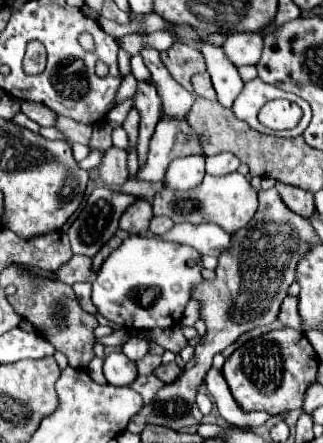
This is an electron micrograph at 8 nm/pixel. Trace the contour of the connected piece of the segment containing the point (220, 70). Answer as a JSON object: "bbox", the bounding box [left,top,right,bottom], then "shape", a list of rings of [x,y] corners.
{"bbox":[195,41,243,109],"shape":[[[197,41],[195,45],[205,55],[207,71],[209,71],[213,87],[217,91],[217,101],[223,107],[231,109],[235,97],[243,89],[243,81],[241,81],[241,77],[237,73],[237,67],[233,63],[229,63],[229,59],[225,59],[225,53],[221,51],[221,47],[211,45],[209,41]]]}

